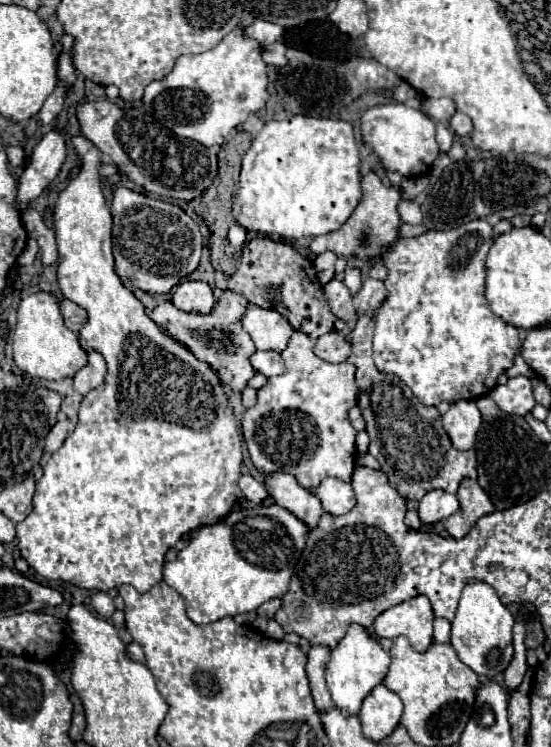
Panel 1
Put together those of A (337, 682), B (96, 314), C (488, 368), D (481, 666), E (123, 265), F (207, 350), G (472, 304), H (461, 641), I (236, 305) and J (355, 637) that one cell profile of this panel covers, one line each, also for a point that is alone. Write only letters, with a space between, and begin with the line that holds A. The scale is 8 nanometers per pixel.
A J
B
C G
D H
E
F I

